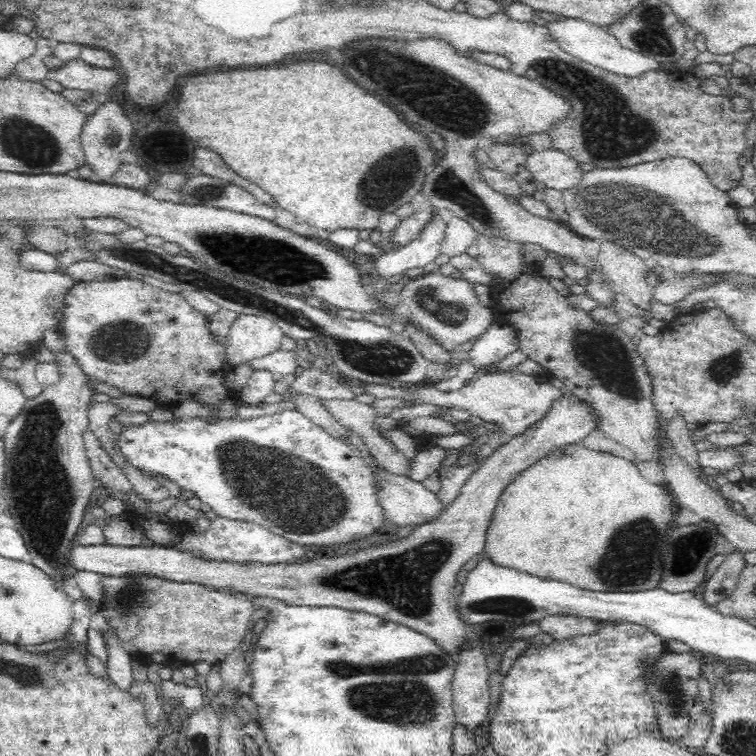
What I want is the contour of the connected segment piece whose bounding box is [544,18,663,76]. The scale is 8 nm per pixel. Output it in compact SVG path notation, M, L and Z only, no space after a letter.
M554 18L554 20L546 20L544 27L548 29L550 37L558 43L562 51L610 72L636 76L642 72L663 68L663 64L657 59L634 50L628 50L608 29L600 28L582 18L564 18L564 20Z

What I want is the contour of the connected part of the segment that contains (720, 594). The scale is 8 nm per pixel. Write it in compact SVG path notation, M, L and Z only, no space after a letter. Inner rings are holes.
M736 548L728 553L724 561L718 566L715 573L704 581L705 591L702 596L704 601L711 608L719 600L729 597L735 589L738 574L742 570L742 566L746 564L745 552L742 549Z

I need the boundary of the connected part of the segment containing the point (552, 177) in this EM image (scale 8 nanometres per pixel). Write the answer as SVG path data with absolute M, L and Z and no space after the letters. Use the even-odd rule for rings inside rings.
M544 148L540 152L531 152L528 170L547 188L565 191L582 182L584 173L580 160L572 158L560 149Z

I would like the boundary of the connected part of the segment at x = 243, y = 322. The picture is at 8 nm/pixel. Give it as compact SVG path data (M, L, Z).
M240 314L229 330L229 363L235 367L240 362L260 358L278 350L284 335L278 323L273 320L252 314Z

